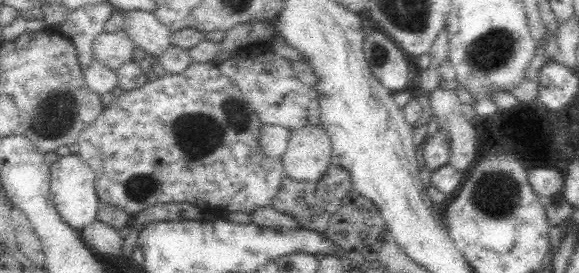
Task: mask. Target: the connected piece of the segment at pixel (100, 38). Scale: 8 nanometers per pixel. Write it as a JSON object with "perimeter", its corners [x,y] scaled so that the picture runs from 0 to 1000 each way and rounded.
{"perimeter":[[[214,110],[180,117],[169,128],[159,158],[161,220],[200,256],[218,223],[228,220],[233,172],[228,143]]]}

